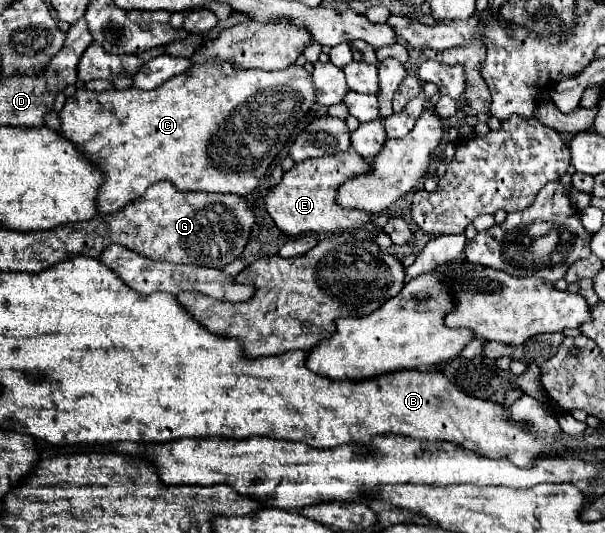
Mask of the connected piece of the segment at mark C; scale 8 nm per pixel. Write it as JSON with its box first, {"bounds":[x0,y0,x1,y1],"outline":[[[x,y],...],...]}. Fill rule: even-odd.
{"bounds":[59,61,315,215],"outline":[[[207,61],[189,67],[189,71],[151,91],[129,87],[97,93],[81,87],[67,97],[59,113],[59,133],[75,143],[77,151],[105,175],[105,183],[97,191],[97,209],[101,215],[109,215],[141,197],[147,187],[157,181],[171,181],[179,191],[249,195],[265,177],[277,153],[287,145],[291,131],[313,103],[315,89],[305,67],[291,65],[285,71],[237,71],[231,63]]]}

